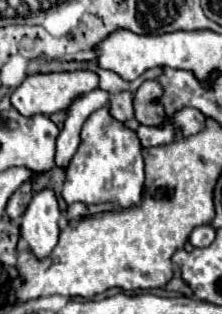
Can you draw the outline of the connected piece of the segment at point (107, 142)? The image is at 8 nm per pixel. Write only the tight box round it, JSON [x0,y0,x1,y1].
[61,107,145,207]

